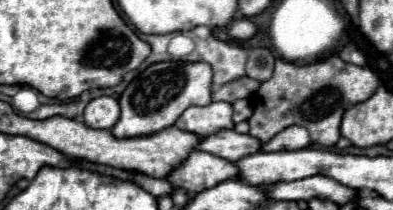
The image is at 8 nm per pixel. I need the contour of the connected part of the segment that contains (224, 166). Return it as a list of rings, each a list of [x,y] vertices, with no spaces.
[[[192,151],[178,167],[174,167],[166,175],[166,181],[170,181],[170,185],[174,187],[198,193],[234,177],[238,177],[238,169],[234,167],[234,163],[204,151]]]

